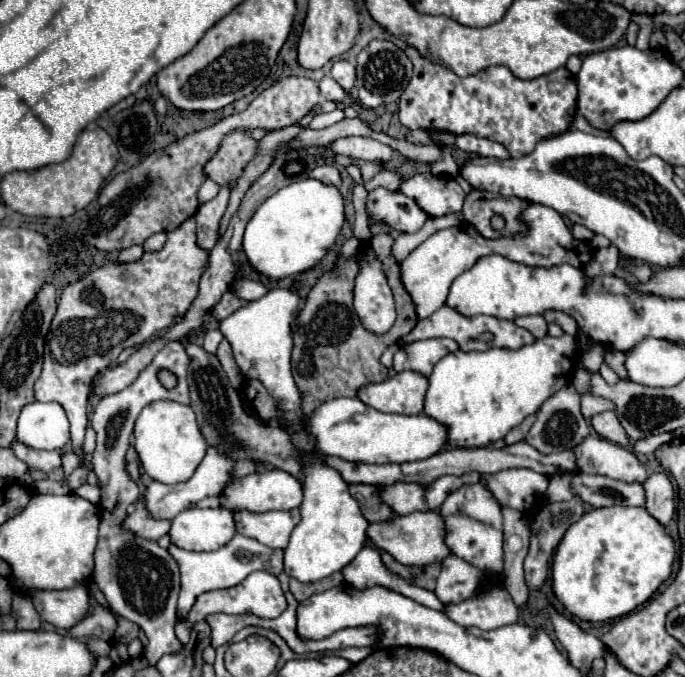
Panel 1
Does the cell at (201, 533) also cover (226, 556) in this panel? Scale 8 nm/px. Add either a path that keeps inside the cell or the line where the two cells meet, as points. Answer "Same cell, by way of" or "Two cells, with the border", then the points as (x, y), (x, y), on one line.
Two cells, with the border (171, 543), (184, 550), (213, 552), (228, 544), (237, 533)

